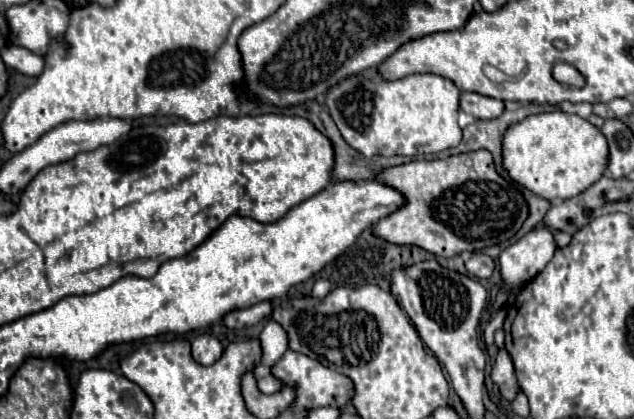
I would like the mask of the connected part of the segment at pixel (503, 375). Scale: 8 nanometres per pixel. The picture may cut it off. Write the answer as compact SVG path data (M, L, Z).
M500 349L498 357L496 357L496 363L492 367L492 381L500 387L500 393L504 399L508 399L508 401L514 399L514 395L518 391L518 383L516 383L512 359L506 349Z

